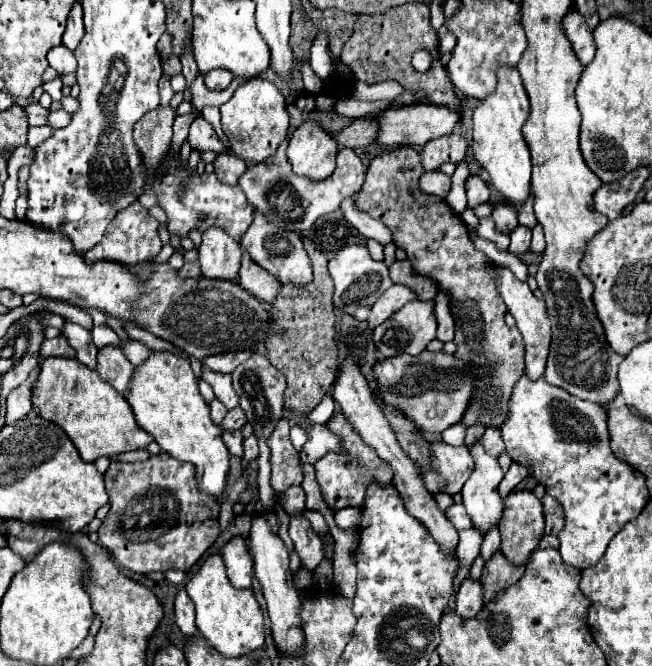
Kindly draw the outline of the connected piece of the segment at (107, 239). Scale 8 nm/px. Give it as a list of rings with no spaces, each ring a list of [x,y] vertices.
[[[132,202],[128,208],[120,210],[112,224],[108,224],[108,232],[104,234],[104,238],[100,240],[100,244],[96,244],[94,248],[90,248],[88,252],[84,252],[84,258],[90,262],[96,262],[96,260],[114,260],[114,262],[122,262],[122,264],[130,264],[130,266],[136,266],[136,264],[144,264],[152,258],[158,256],[160,248],[162,248],[162,242],[158,238],[158,220],[152,218],[148,214],[148,210],[140,204],[140,202]]]

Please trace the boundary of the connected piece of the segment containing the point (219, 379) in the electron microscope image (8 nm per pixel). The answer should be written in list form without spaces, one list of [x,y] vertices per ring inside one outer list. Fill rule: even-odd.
[[[202,370],[202,378],[212,386],[216,398],[228,408],[236,408],[238,406],[238,396],[232,388],[232,376],[230,374],[216,374],[216,372],[210,372],[210,370]]]

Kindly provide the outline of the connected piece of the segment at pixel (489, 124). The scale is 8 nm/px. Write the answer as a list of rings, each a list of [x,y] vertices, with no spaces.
[[[500,66],[496,70],[496,90],[482,98],[474,108],[472,152],[482,168],[490,172],[490,182],[510,200],[524,202],[530,188],[530,152],[522,138],[522,124],[528,116],[528,96],[516,68]]]

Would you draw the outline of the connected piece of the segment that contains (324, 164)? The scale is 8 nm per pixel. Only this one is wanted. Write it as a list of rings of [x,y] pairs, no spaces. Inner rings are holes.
[[[304,122],[290,138],[286,156],[296,176],[324,180],[336,166],[336,142],[316,122]]]

